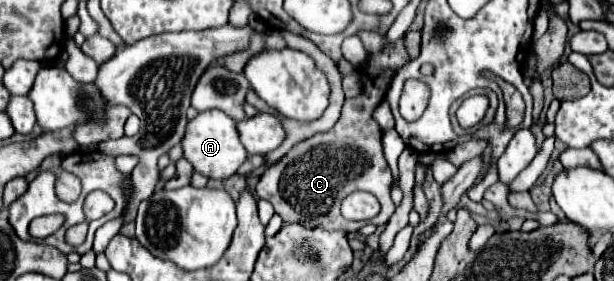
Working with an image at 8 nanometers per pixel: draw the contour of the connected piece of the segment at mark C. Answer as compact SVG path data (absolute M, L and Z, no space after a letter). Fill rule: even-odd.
M368 31L358 33L358 37L370 53L368 63L362 67L364 93L346 99L342 115L330 131L298 143L286 153L286 157L270 165L256 185L256 195L274 205L274 211L282 217L284 225L300 223L306 225L306 229L346 229L346 233L354 233L364 227L364 223L346 221L340 215L342 199L354 191L368 191L380 201L380 213L374 217L374 225L386 225L394 213L388 193L388 163L380 141L382 131L372 119L372 111L384 99L396 69L408 61L408 53L404 49L404 39L388 43L384 35Z

